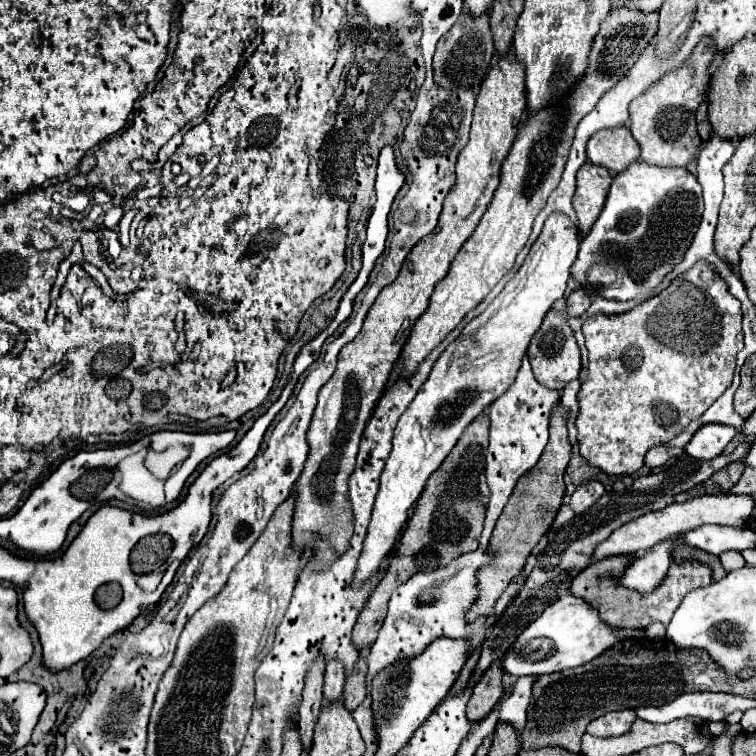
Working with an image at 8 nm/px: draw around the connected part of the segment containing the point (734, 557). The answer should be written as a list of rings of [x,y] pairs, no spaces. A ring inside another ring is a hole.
[[[728,551],[728,553],[720,555],[720,561],[722,561],[722,565],[724,565],[724,569],[726,569],[728,573],[730,573],[730,571],[734,571],[734,569],[740,569],[740,567],[744,567],[744,565],[746,565],[744,557],[742,557],[740,553],[736,553],[736,551]]]

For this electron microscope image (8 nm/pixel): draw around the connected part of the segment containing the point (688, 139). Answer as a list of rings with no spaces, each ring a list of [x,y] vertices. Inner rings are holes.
[[[704,39],[692,57],[676,71],[666,73],[654,87],[632,101],[630,131],[642,147],[642,161],[658,167],[686,167],[696,159],[702,143],[696,131],[696,109],[704,101],[704,87],[710,79],[710,65],[714,61],[714,47]]]

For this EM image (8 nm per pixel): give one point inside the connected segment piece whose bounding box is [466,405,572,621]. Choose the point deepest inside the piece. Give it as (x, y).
(528, 515)

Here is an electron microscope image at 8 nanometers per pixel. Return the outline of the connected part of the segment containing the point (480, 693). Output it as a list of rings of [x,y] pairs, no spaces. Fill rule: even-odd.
[[[494,661],[490,669],[480,677],[480,681],[474,685],[474,693],[468,701],[466,715],[470,721],[478,721],[486,717],[492,707],[500,701],[504,695],[504,667],[500,665],[502,661]]]

